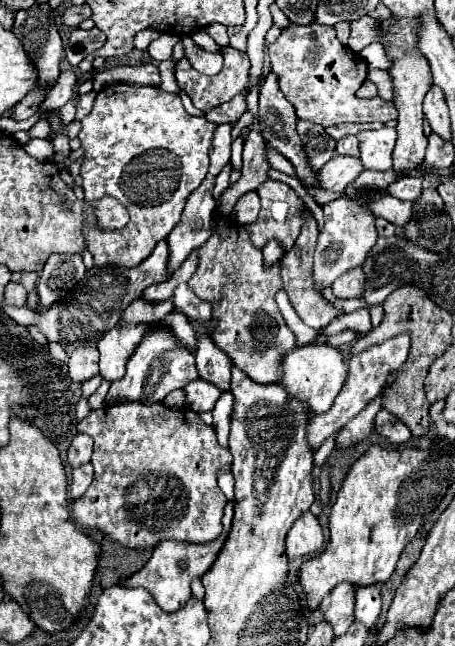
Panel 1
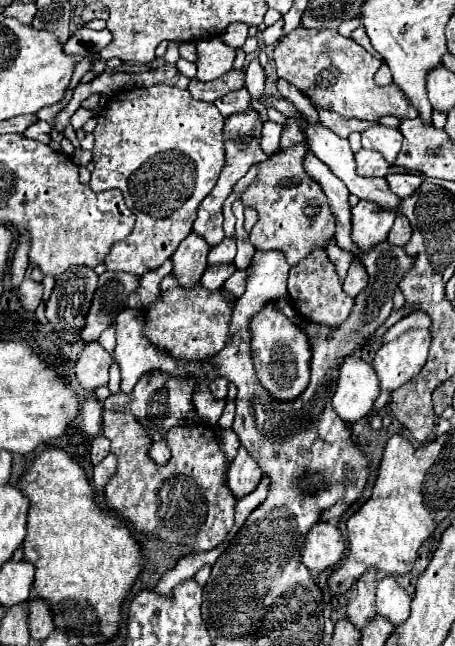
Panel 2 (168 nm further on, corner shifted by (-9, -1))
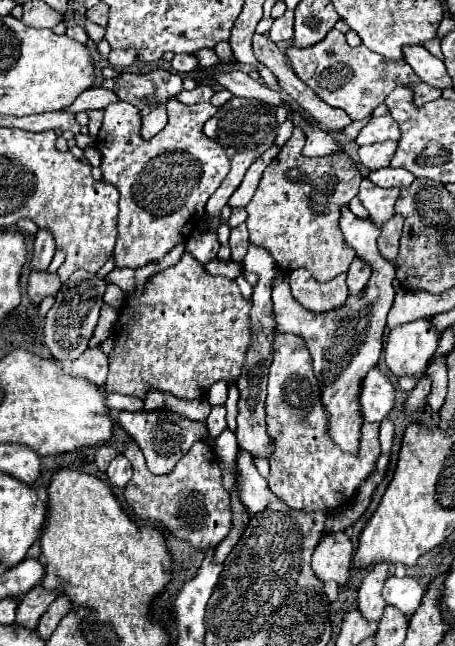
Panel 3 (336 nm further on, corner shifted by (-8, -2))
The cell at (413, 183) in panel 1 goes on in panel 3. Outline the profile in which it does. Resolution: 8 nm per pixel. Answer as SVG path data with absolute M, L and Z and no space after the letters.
M381 168L381 170L371 172L369 180L381 188L399 188L401 190L401 188L411 186L415 176L411 172L399 170L399 168Z

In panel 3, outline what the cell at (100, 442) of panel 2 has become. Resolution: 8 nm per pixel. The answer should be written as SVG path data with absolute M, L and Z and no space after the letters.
M99 446L97 448L97 454L95 454L95 464L99 470L107 470L107 464L117 456L117 450L111 448L111 446Z

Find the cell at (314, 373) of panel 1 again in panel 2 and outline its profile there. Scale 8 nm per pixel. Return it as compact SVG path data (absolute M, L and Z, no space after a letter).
M346 357L340 367L332 405L344 421L353 424L355 437L368 425L367 417L374 409L374 401L378 395L380 385L374 367L360 357Z

